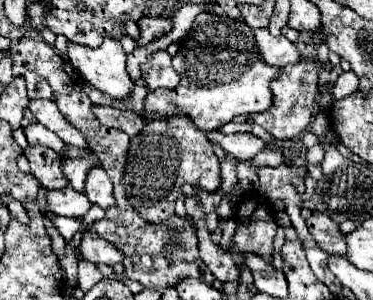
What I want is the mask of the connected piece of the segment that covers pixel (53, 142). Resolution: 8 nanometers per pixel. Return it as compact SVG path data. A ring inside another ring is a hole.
M35 122L35 124L25 126L23 132L25 132L25 136L27 136L27 140L29 140L31 146L35 146L35 144L49 146L49 148L53 148L57 154L61 154L65 158L65 144L63 144L63 140L57 138L57 134L53 134L45 126L41 126L41 124Z

